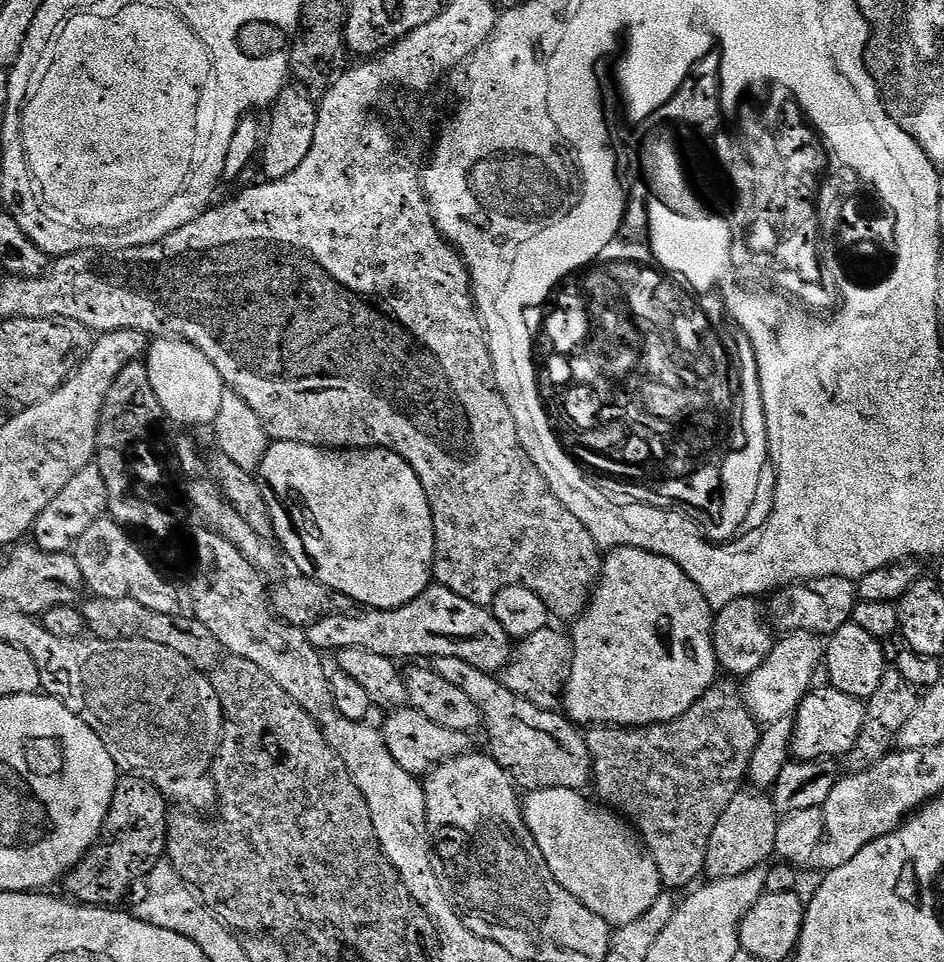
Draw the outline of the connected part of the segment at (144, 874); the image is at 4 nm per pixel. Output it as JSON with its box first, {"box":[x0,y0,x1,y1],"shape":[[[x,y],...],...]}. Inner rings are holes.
{"box":[64,774,170,906],"shape":[[[126,774],[117,781],[111,808],[107,812],[106,822],[100,832],[100,839],[65,876],[64,886],[75,901],[93,906],[116,904],[130,884],[147,879],[150,871],[154,870],[158,862],[165,857],[170,831],[169,801],[161,789],[159,791],[147,780],[149,780],[147,777],[138,774]]]}

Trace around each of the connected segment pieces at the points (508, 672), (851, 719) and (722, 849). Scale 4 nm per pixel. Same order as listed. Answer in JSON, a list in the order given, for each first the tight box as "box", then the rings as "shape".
[{"box":[502,626,573,711],"shape":[[[549,626],[534,632],[517,647],[507,668],[503,669],[502,681],[512,693],[530,701],[538,709],[557,711],[572,669],[573,644],[569,633],[554,628]]]},{"box":[792,686,865,760],"shape":[[[831,686],[813,687],[794,713],[792,751],[796,760],[844,758],[856,747],[864,725],[865,701]]]},{"box":[704,786,778,880],"shape":[[[752,786],[741,787],[740,792],[726,806],[722,818],[718,818],[718,826],[714,826],[714,834],[710,834],[710,846],[706,850],[704,867],[712,880],[724,880],[727,876],[746,874],[750,870],[767,865],[767,860],[776,851],[775,836],[778,823],[776,805],[772,803],[771,795],[757,790]]]}]

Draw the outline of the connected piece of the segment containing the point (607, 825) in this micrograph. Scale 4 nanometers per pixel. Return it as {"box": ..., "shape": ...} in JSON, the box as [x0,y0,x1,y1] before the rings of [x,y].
{"box":[522,789,662,929],"shape":[[[574,789],[529,791],[522,800],[524,821],[534,842],[538,842],[538,850],[542,850],[542,858],[546,858],[546,866],[553,878],[570,890],[570,894],[574,894],[574,898],[578,898],[578,902],[585,904],[595,916],[601,916],[613,929],[622,928],[642,918],[660,897],[662,885],[658,866],[652,851],[641,840],[640,833],[627,820],[613,809],[601,806],[595,799],[587,800],[584,796],[583,791]]]}

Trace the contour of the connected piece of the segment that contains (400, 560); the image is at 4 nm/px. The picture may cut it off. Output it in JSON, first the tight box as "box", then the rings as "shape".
{"box":[258,440,436,612],"shape":[[[278,440],[269,443],[268,453],[264,455],[258,469],[259,479],[266,489],[268,509],[272,515],[272,531],[279,547],[296,563],[295,571],[301,576],[322,582],[322,586],[330,586],[330,590],[338,590],[356,601],[357,605],[368,610],[391,612],[393,608],[401,608],[414,598],[423,594],[434,580],[436,562],[436,535],[434,534],[434,518],[430,510],[430,502],[426,498],[426,490],[410,466],[406,458],[397,452],[387,450],[325,450],[313,444],[303,444],[293,440]]]}

